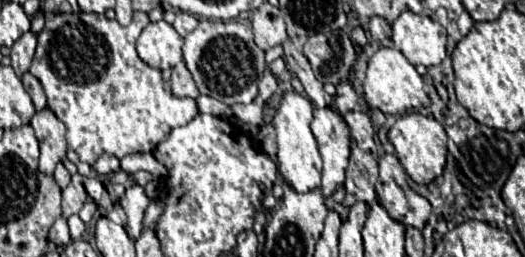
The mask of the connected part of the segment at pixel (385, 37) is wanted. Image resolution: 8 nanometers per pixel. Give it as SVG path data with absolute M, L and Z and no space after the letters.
M383 17L369 19L369 33L381 45L391 45L391 25Z

